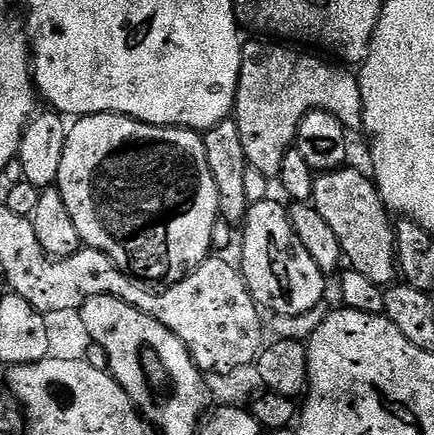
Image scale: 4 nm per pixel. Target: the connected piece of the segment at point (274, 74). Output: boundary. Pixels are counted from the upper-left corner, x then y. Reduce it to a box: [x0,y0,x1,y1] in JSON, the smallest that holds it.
[232,41,362,177]

